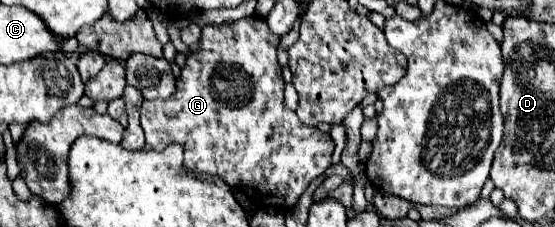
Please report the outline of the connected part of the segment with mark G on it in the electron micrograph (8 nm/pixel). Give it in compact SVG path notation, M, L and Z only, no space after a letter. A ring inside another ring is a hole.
M260 17L204 27L200 51L188 55L182 75L176 81L174 95L166 101L144 101L140 109L140 123L146 133L146 143L154 151L162 151L170 143L184 145L184 167L188 171L216 175L230 187L232 181L238 181L238 189L254 207L288 211L298 203L304 189L330 167L334 141L328 133L302 125L296 113L284 105L282 67L278 67L276 59L278 43L280 37L274 35Z

